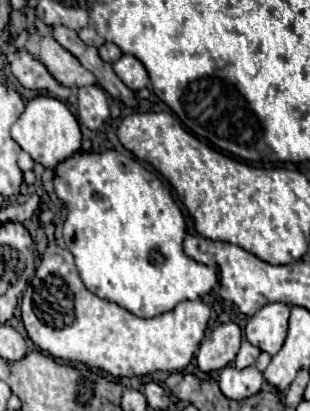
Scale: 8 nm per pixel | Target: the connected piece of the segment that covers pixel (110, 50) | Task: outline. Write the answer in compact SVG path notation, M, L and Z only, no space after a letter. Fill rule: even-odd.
M103 43L99 47L99 57L103 57L103 61L107 61L107 63L113 63L113 61L117 61L121 57L121 49L117 45L113 45L113 43Z

